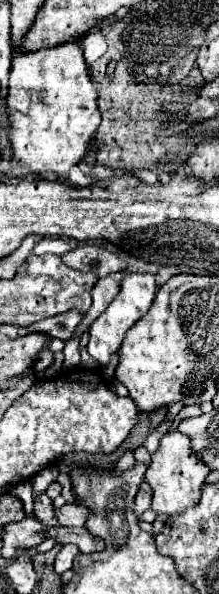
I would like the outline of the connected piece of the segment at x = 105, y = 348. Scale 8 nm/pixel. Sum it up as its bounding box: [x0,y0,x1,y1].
[86,273,156,365]

